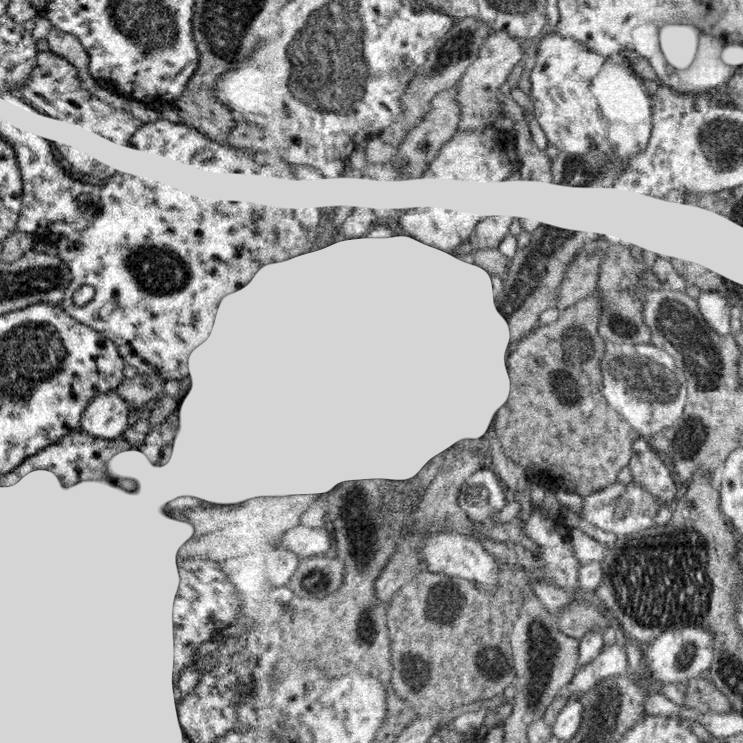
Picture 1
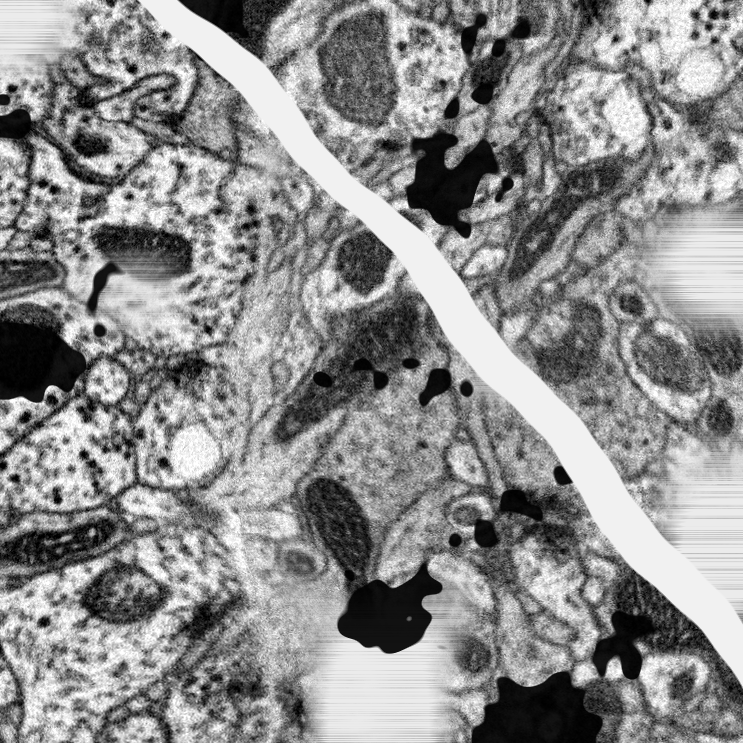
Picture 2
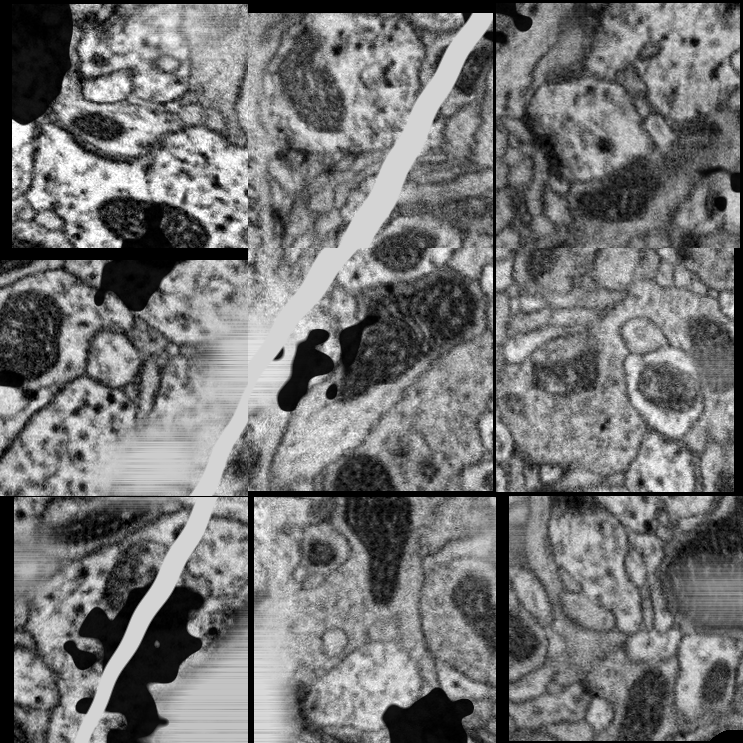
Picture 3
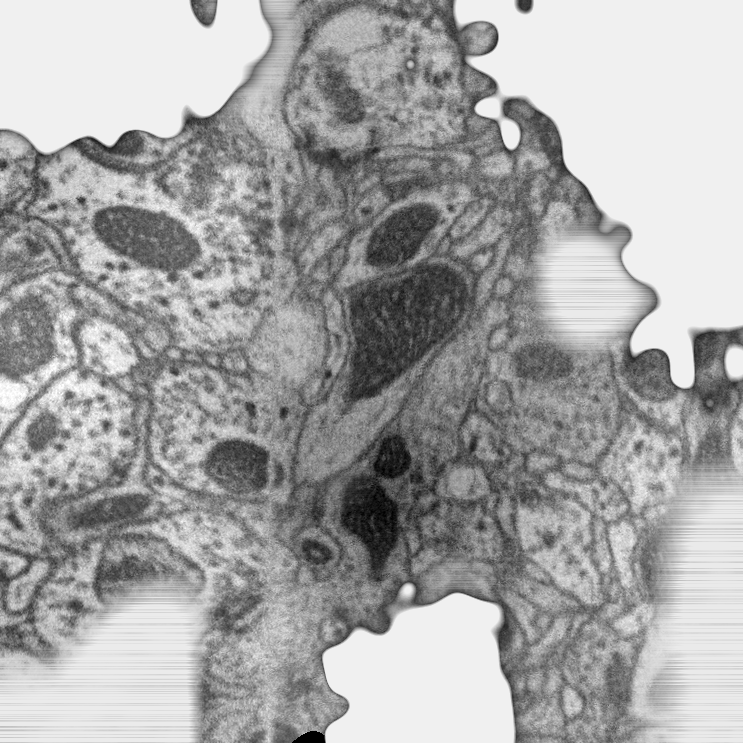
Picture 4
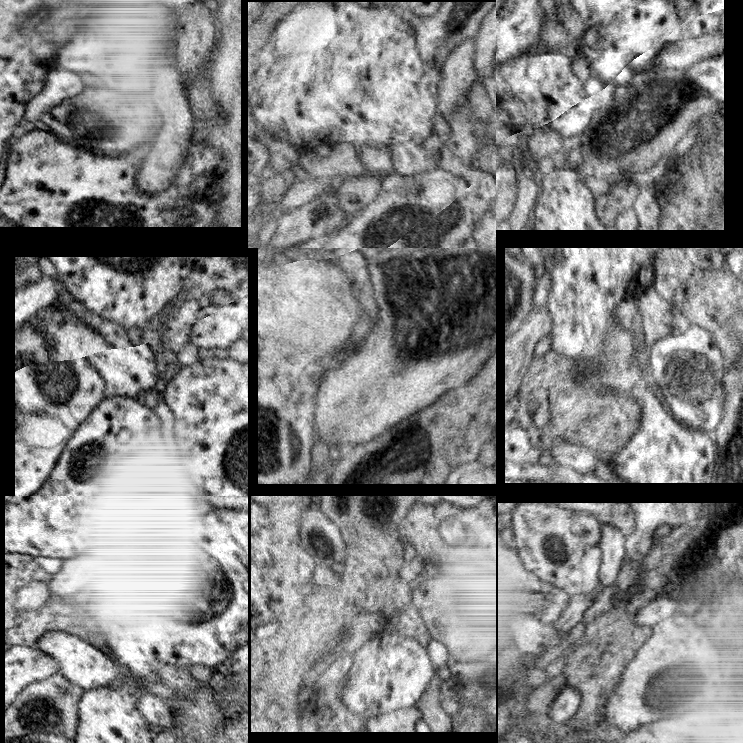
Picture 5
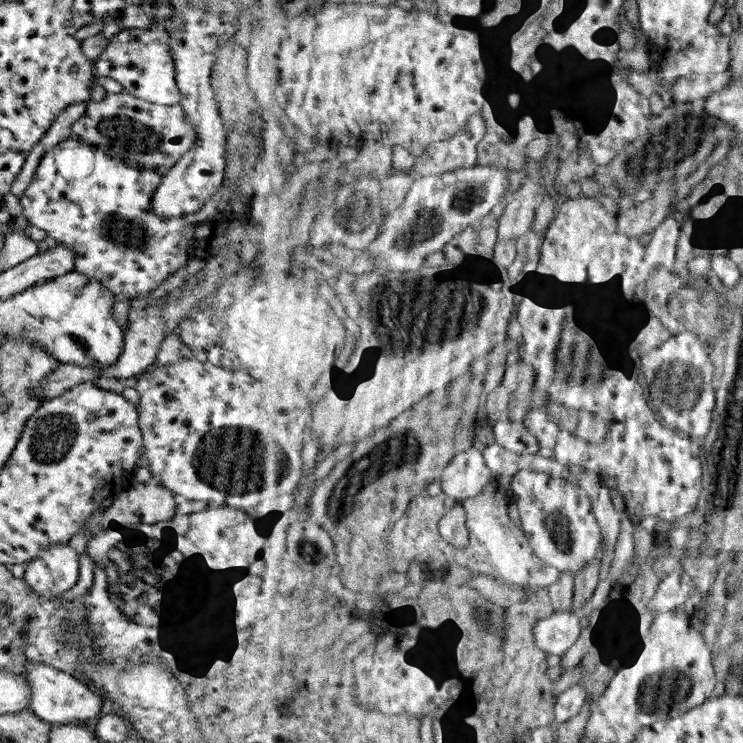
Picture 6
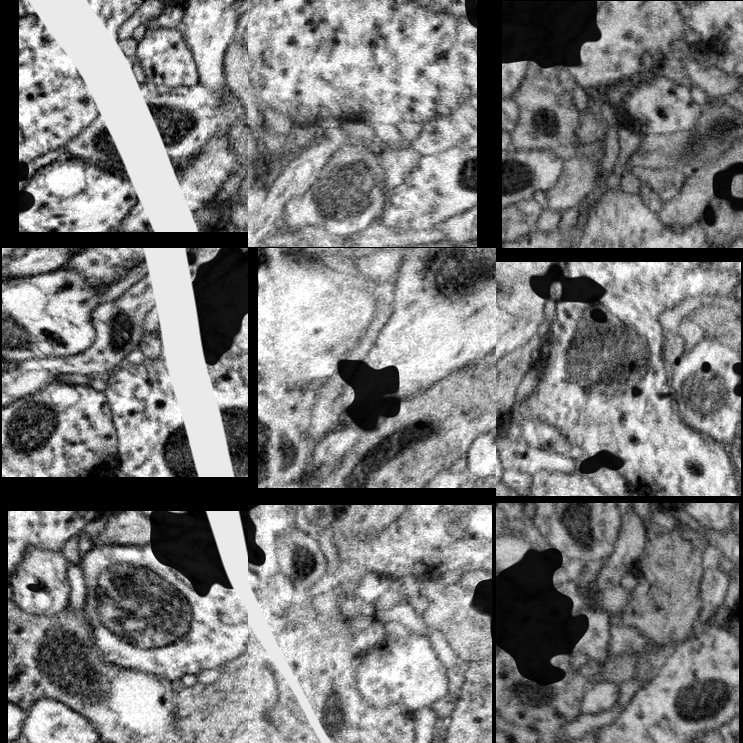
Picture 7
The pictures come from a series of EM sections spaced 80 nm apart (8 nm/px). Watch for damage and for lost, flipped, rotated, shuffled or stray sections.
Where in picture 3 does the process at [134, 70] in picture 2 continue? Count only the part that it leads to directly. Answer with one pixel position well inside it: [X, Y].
[124, 26]

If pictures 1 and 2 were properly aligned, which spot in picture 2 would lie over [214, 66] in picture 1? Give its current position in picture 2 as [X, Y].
[215, 89]

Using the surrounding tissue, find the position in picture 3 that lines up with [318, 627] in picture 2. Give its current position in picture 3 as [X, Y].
[330, 624]

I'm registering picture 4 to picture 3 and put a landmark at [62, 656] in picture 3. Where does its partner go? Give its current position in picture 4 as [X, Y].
[57, 648]

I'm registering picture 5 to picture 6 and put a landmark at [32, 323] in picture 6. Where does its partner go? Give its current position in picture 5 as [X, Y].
[33, 352]

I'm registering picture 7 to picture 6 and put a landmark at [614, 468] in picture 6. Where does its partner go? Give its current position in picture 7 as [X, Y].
[637, 472]

